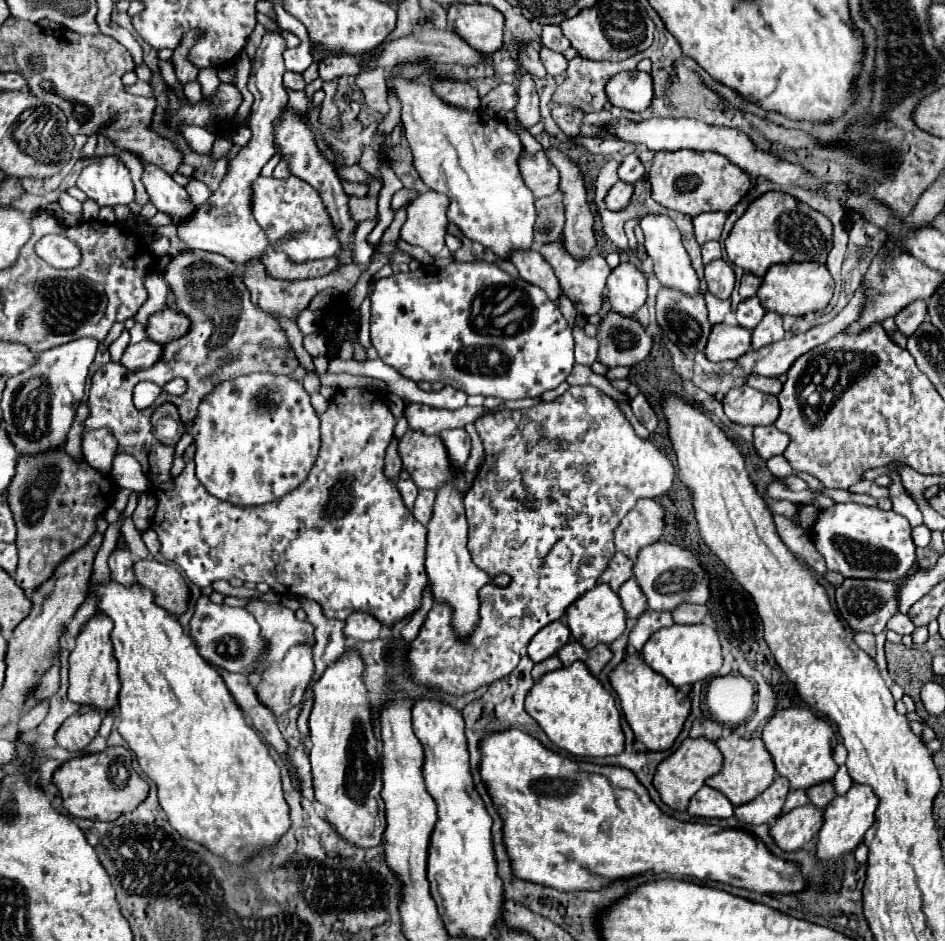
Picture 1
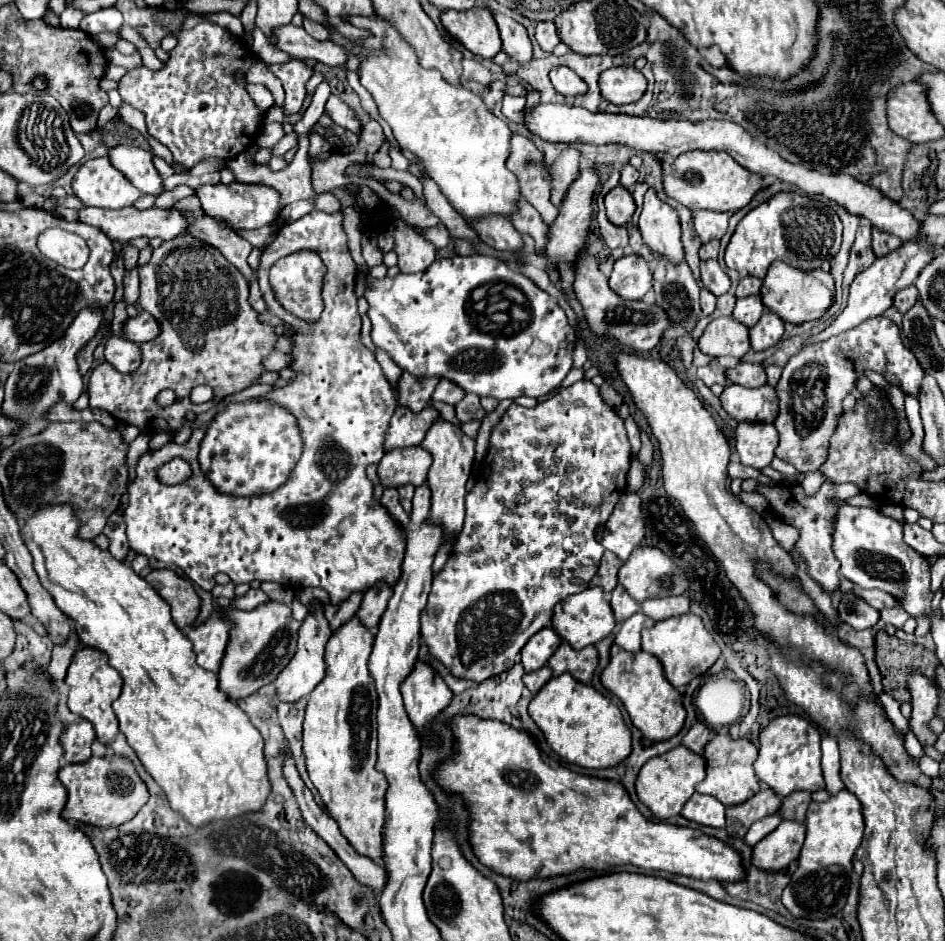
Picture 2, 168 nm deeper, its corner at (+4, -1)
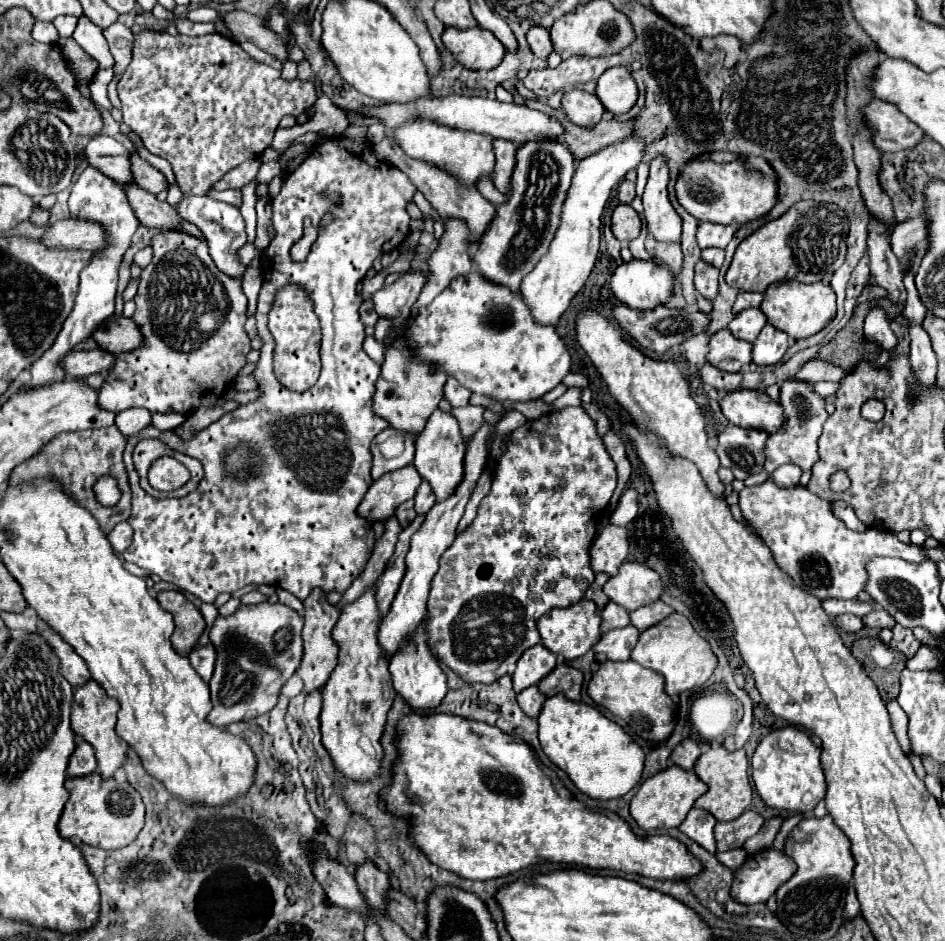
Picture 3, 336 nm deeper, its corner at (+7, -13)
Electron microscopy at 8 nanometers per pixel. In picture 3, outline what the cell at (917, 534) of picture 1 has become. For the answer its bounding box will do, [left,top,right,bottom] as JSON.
[740,480,924,600]

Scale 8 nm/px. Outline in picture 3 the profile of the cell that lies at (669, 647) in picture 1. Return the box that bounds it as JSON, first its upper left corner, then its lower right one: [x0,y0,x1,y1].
[632,612,716,696]

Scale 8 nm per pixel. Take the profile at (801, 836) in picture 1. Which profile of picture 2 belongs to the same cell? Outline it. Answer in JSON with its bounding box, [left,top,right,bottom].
[751,824,803,872]

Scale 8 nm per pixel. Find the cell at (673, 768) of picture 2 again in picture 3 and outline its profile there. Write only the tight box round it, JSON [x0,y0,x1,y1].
[630,766,706,830]

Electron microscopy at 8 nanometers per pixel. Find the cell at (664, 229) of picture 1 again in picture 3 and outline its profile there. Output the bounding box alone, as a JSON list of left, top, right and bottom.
[642,158,682,242]

